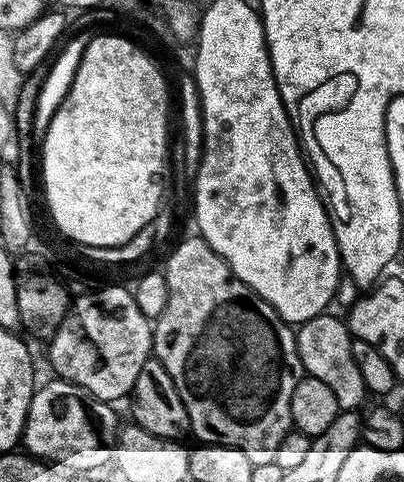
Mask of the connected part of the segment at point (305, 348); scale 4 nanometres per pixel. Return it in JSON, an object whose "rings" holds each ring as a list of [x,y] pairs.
{"rings":[[[333,313],[316,315],[299,324],[296,331],[296,348],[300,354],[300,366],[311,378],[323,381],[331,389],[334,397],[338,397],[341,409],[359,408],[359,403],[366,396],[366,388],[362,381],[362,373],[358,373],[358,365],[354,362],[352,348],[352,332],[348,324]]]}

